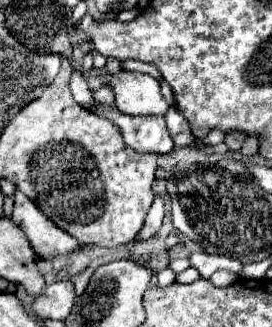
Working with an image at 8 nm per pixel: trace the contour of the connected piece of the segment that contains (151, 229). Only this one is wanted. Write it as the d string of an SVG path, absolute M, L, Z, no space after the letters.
M156 194L154 202L152 202L152 208L148 210L144 230L140 230L138 238L140 238L140 240L146 240L146 238L154 236L154 234L160 230L160 226L162 226L162 218L164 218L164 200L162 200L160 194Z

